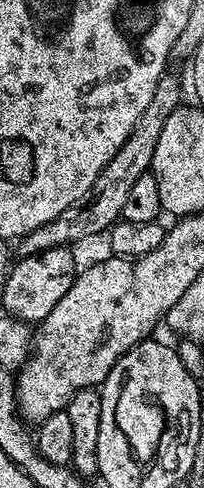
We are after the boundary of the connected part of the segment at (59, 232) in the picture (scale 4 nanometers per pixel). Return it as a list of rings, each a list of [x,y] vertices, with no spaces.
[[[165,77],[160,80],[153,93],[153,99],[145,107],[144,114],[137,119],[133,131],[129,133],[125,143],[118,149],[117,154],[113,155],[113,159],[106,164],[105,171],[99,176],[99,184],[92,197],[71,208],[66,208],[57,215],[57,219],[42,225],[37,231],[27,233],[20,240],[20,254],[27,256],[43,250],[51,250],[57,246],[74,245],[73,243],[89,239],[101,232],[104,234],[112,227],[123,214],[130,188],[137,183],[137,179],[143,173],[150,170],[154,148],[157,147],[157,141],[161,137],[161,130],[165,127],[169,115],[181,104],[182,99],[181,87],[177,82]]]

